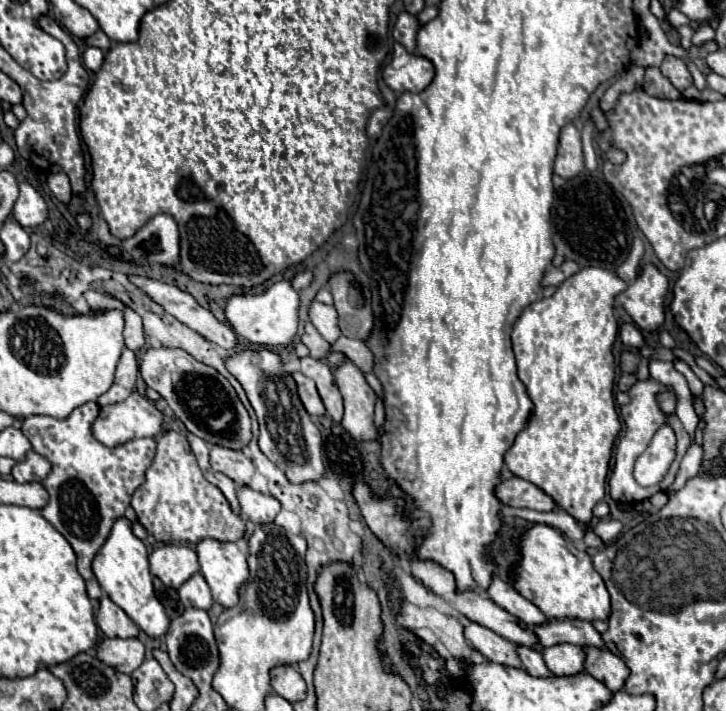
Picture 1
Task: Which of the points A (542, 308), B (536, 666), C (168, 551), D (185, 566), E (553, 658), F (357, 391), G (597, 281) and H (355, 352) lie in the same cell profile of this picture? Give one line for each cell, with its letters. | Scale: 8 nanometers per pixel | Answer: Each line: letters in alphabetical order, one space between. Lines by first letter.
A G
B
C D
E
F
H

